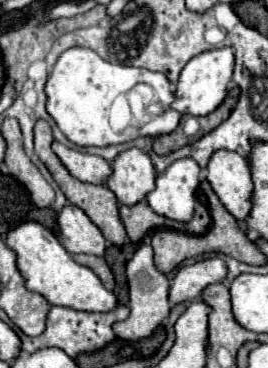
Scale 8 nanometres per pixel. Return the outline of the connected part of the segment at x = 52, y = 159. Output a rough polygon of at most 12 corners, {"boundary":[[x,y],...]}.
{"boundary":[[45,120],[35,124],[35,152],[67,200],[109,244],[127,240],[119,204],[105,184],[73,178],[51,150]]}

